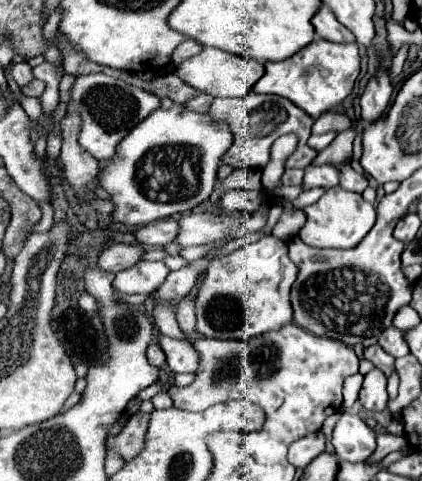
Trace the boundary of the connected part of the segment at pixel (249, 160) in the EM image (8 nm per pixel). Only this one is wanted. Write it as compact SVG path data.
M248 92L246 98L216 98L214 104L210 106L208 114L214 116L216 120L228 122L228 126L232 130L234 142L222 156L222 164L228 164L232 168L254 168L254 170L264 168L274 140L278 136L290 134L290 132L298 134L298 140L300 140L296 152L286 162L290 168L306 168L318 156L318 152L308 146L308 138L312 134L314 120L308 118L308 114L304 114L304 110L300 110L298 106L292 106L292 102L288 102L286 98L280 98L274 94L264 96L264 94L256 94L256 92Z

